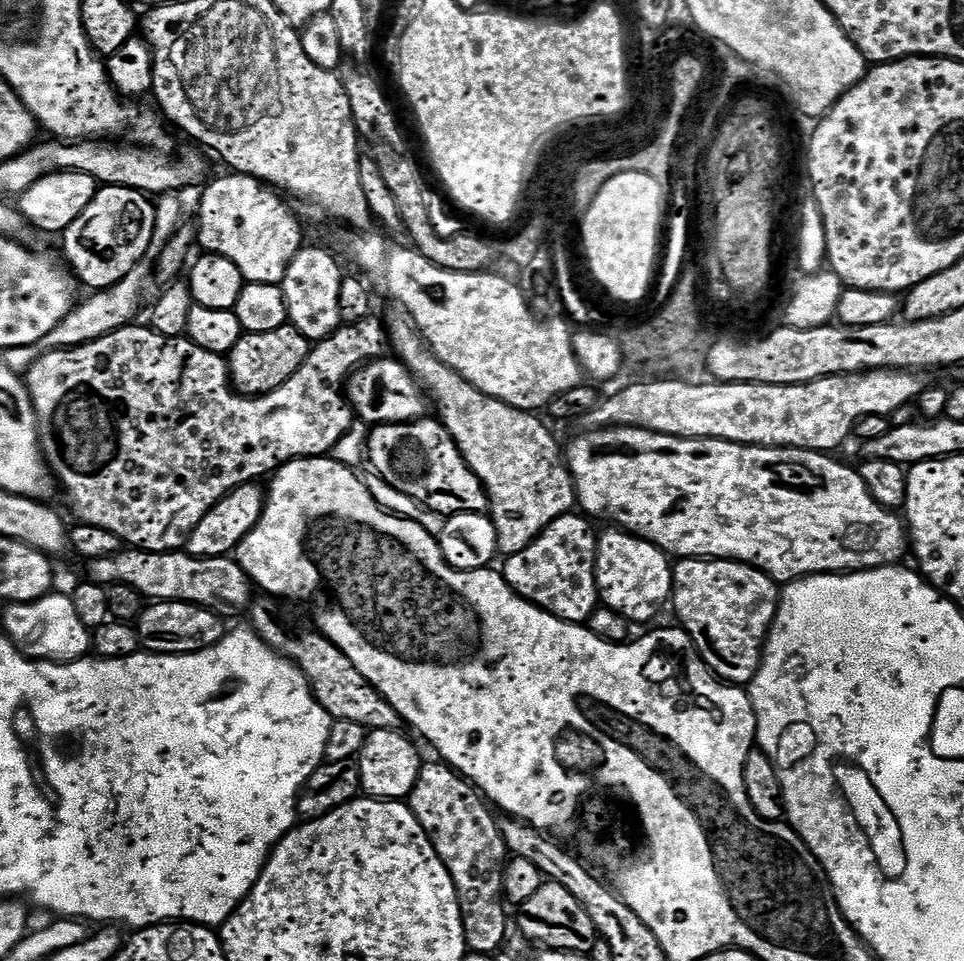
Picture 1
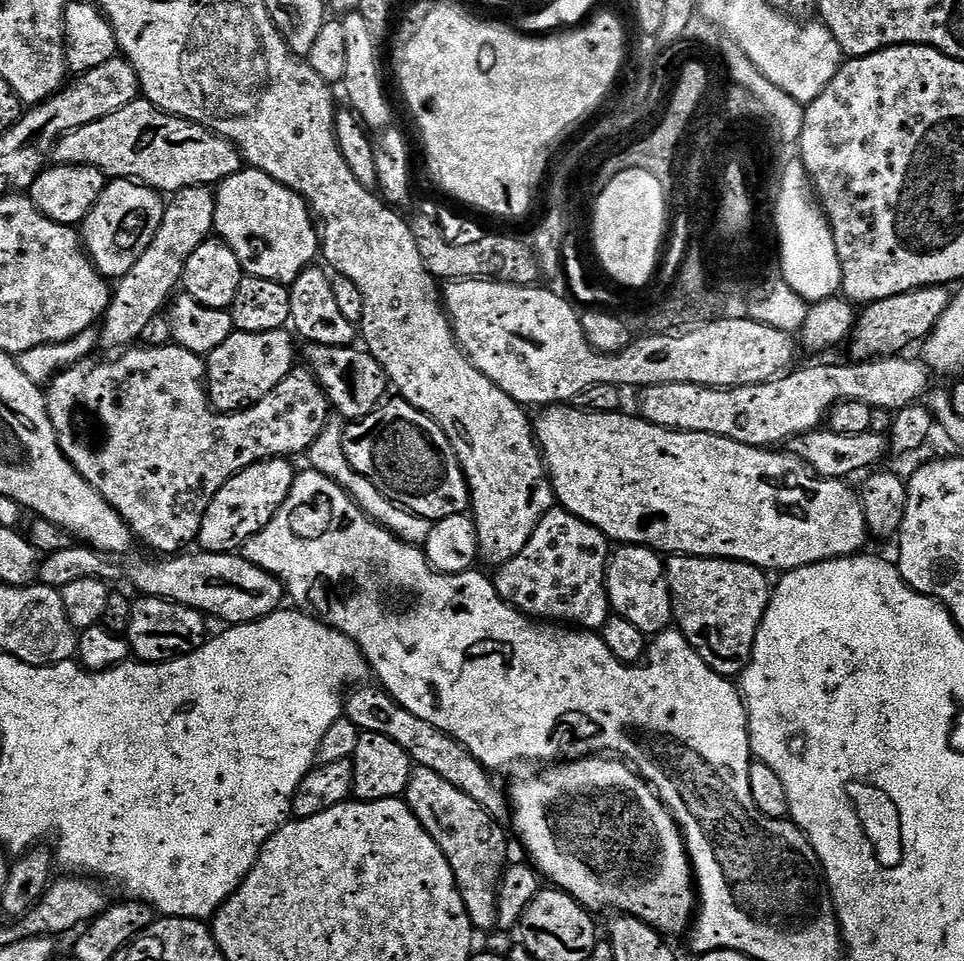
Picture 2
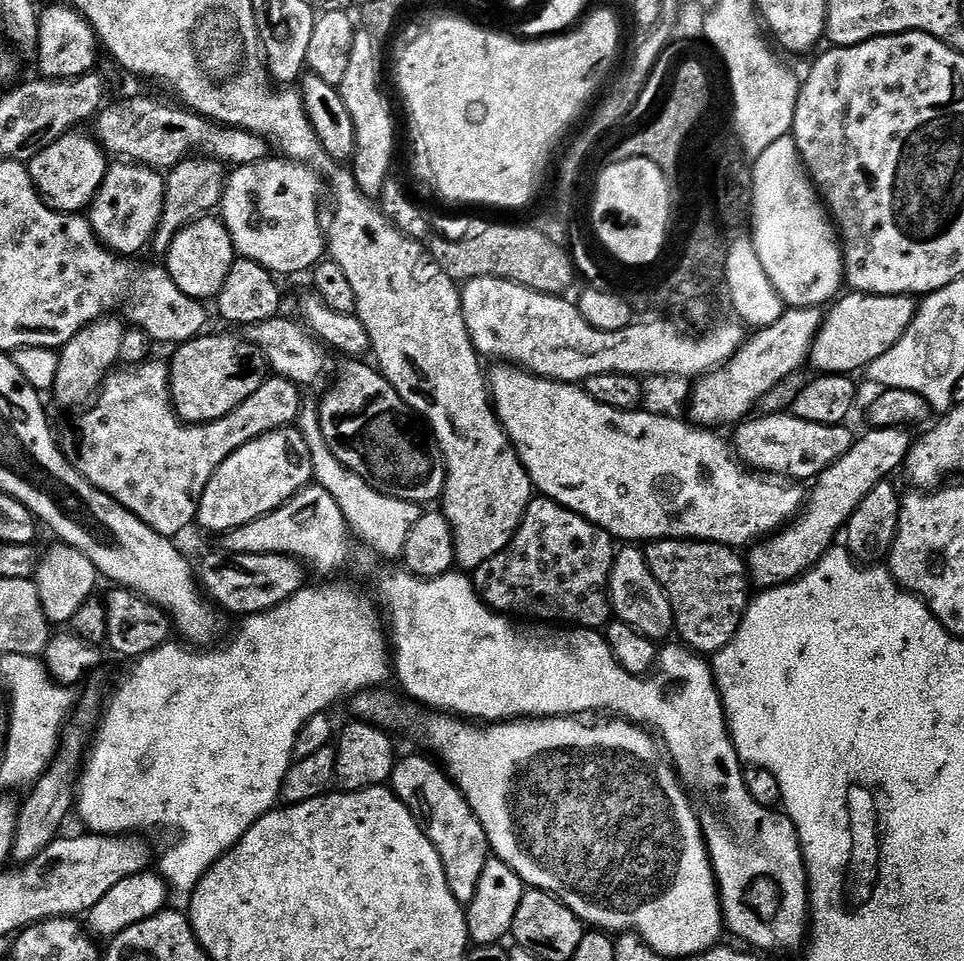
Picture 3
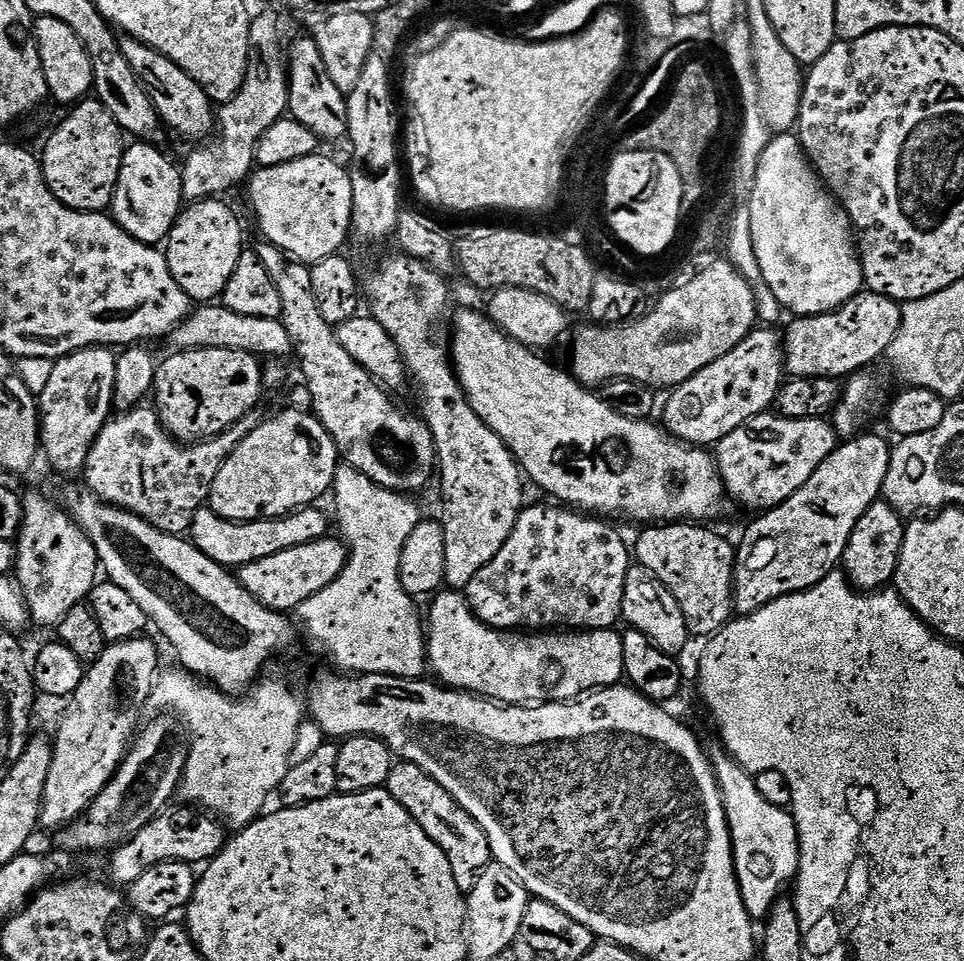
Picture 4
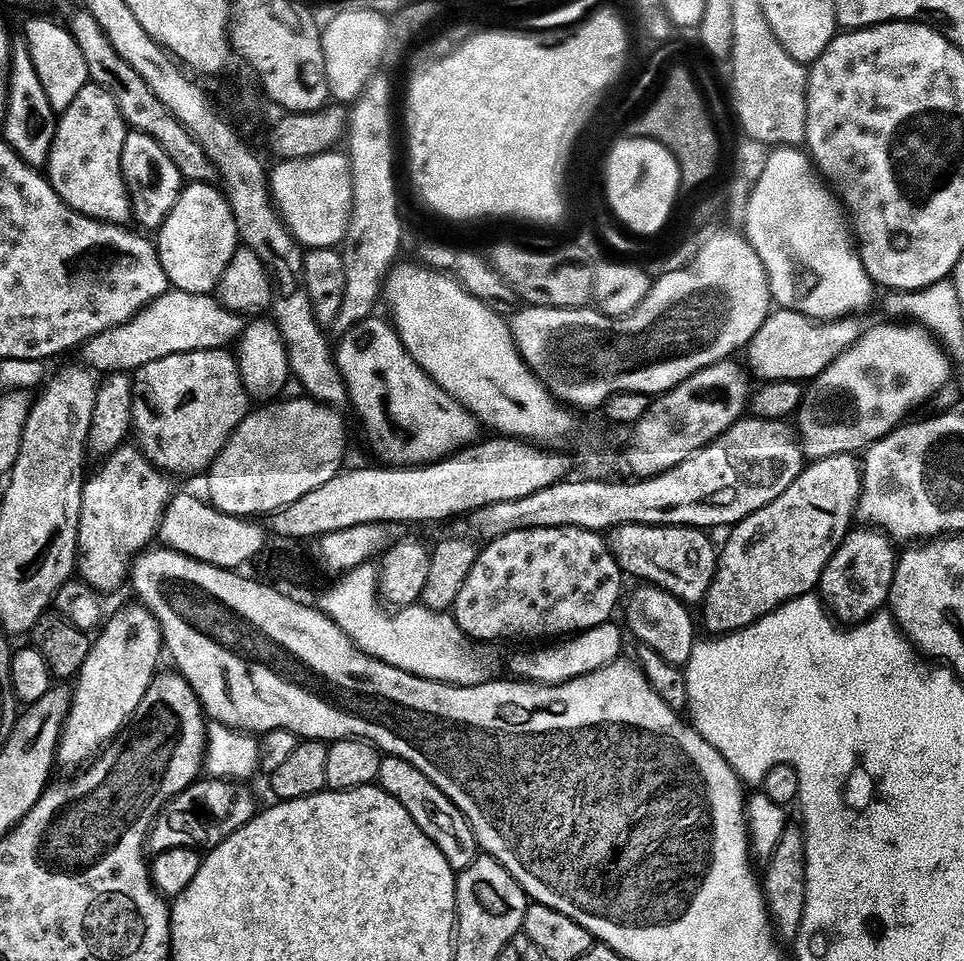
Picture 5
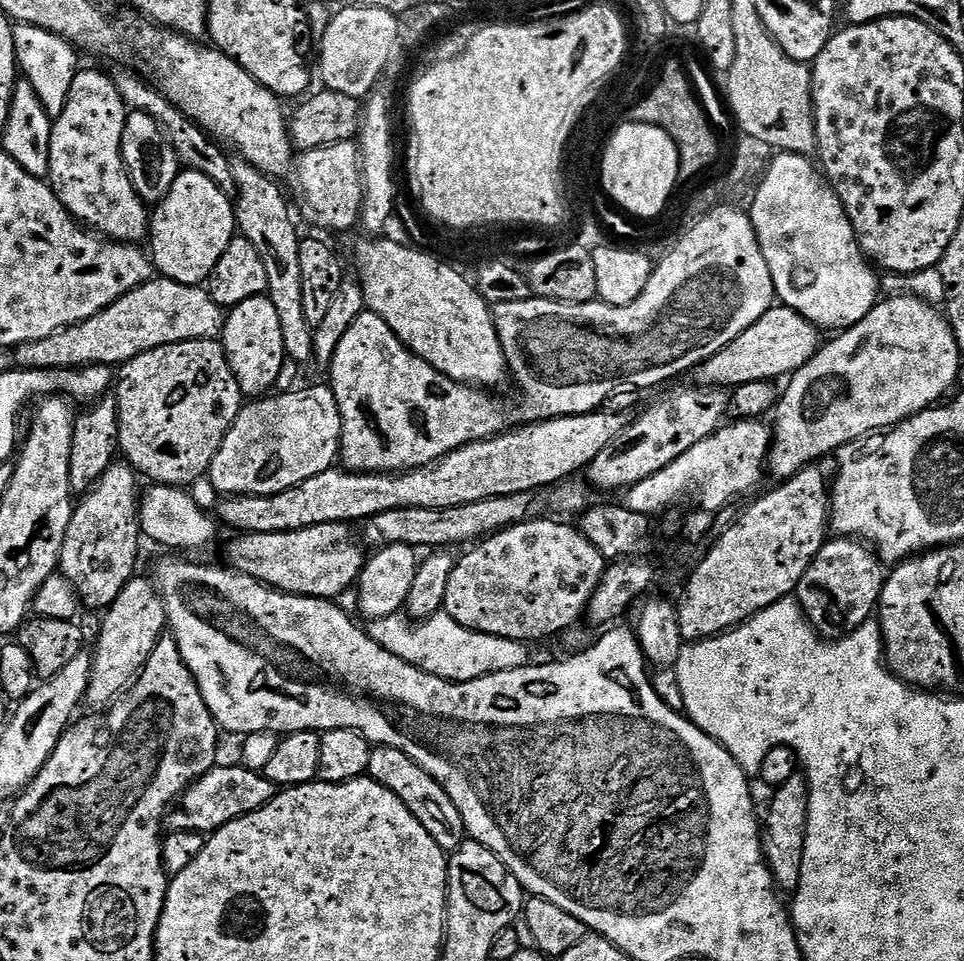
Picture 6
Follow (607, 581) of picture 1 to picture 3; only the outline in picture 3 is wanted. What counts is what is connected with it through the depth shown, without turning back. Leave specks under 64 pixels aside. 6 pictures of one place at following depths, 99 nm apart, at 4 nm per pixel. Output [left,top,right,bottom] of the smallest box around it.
[610,546,674,642]

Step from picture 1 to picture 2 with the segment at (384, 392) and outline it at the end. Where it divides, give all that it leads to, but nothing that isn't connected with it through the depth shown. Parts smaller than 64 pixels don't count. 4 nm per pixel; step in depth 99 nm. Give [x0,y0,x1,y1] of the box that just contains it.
[307,344,390,421]

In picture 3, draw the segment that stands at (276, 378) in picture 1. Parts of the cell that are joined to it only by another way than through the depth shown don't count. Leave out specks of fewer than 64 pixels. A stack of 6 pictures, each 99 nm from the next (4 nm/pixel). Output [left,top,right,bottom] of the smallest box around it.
[170,335,270,424]

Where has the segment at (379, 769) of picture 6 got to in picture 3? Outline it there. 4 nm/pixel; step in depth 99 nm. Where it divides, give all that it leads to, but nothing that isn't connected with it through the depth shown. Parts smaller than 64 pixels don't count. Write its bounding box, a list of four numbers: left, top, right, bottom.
[390,755,490,906]

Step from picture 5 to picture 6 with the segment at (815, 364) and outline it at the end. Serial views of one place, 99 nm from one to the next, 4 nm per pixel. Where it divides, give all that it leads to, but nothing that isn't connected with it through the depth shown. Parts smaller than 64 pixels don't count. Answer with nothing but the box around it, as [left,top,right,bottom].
[699,306,822,390]

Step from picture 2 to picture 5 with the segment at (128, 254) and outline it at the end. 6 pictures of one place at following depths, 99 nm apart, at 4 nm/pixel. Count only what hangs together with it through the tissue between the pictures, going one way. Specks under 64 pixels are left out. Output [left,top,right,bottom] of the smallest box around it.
[120,131,182,232]

